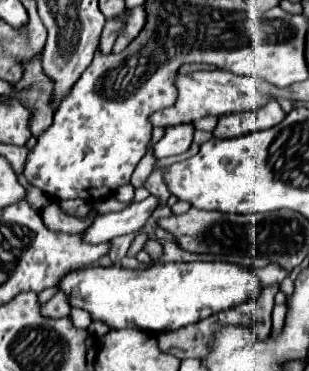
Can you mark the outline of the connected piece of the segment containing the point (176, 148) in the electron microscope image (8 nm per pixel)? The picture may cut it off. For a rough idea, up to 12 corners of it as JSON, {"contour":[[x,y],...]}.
{"contour":[[192,124],[168,126],[154,156],[182,154],[194,138]]}

